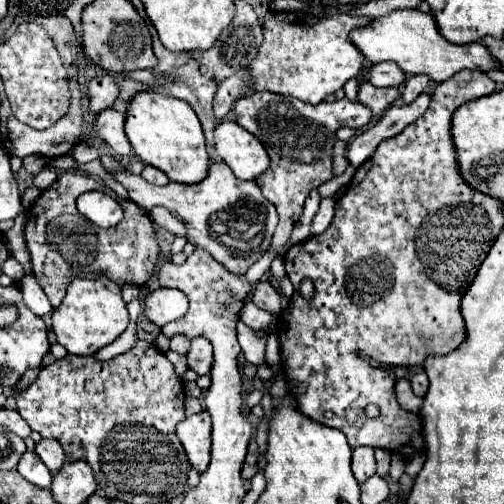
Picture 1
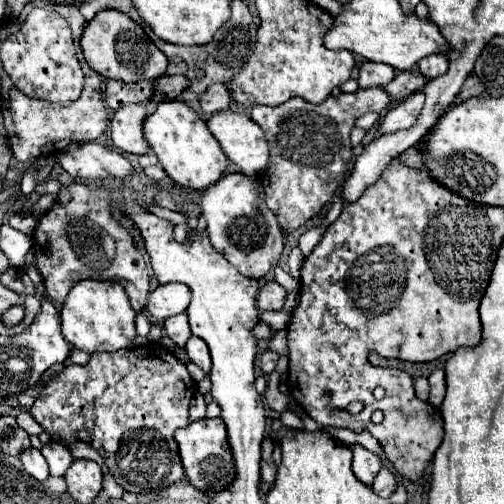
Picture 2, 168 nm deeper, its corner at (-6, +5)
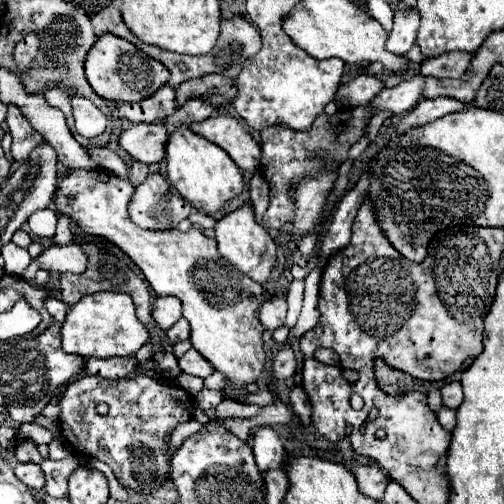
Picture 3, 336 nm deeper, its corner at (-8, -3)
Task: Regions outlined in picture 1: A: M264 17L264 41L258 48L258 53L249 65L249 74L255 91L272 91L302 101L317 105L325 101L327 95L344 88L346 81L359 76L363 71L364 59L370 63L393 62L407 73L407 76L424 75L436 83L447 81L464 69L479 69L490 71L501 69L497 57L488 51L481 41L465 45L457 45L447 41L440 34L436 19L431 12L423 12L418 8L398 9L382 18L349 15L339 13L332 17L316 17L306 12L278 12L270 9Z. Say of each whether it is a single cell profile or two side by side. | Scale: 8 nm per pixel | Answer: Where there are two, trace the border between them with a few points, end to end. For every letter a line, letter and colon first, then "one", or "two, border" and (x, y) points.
A: two, border (373, 18), (370, 25), (355, 29), (350, 34), (351, 42), (365, 57)

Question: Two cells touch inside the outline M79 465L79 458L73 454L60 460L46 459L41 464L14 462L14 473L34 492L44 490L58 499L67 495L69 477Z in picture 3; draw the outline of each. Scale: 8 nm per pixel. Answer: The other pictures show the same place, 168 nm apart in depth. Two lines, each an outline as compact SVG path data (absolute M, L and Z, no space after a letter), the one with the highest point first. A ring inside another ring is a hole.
M75 454L60 460L43 460L41 467L45 475L45 493L57 499L65 497L68 493L69 477L79 465L79 458Z
M14 462L14 473L25 486L29 486L34 492L43 490L43 486L45 486L45 475L41 464Z

